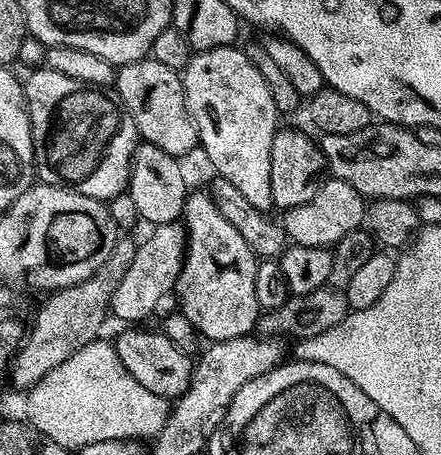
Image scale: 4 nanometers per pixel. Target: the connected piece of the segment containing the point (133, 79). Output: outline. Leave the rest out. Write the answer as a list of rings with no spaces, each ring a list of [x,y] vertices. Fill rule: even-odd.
[[[152,57],[124,64],[115,75],[115,95],[125,112],[135,121],[138,136],[167,153],[184,157],[198,150],[197,126],[185,104],[185,90],[180,74]]]

